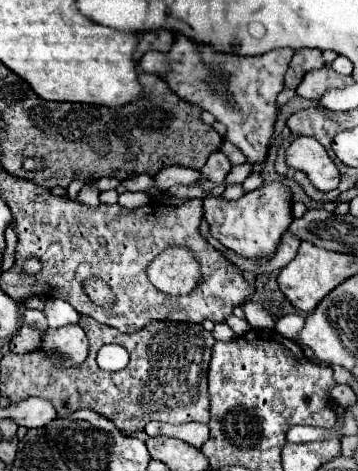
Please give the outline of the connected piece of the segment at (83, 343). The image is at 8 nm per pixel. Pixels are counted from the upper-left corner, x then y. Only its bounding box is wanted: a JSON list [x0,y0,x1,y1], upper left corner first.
[41,323,87,367]

